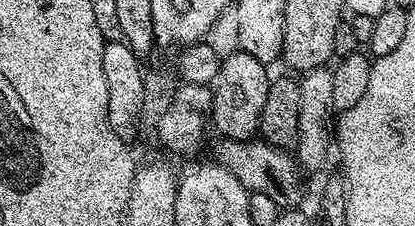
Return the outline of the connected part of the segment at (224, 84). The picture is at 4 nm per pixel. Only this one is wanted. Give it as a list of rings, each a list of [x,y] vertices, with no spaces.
[[[239,50],[225,55],[214,81],[210,120],[216,123],[220,136],[234,140],[249,140],[257,135],[262,118],[262,106],[266,106],[269,69],[261,60]]]

